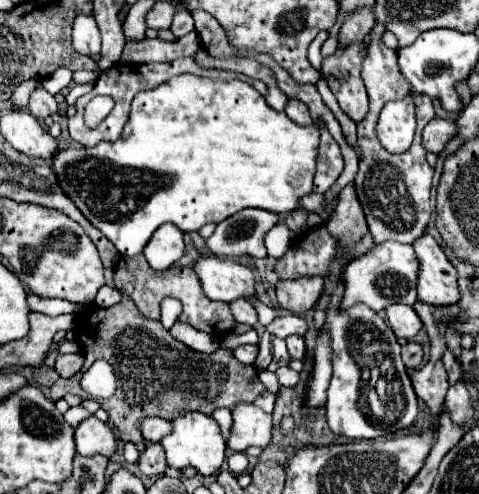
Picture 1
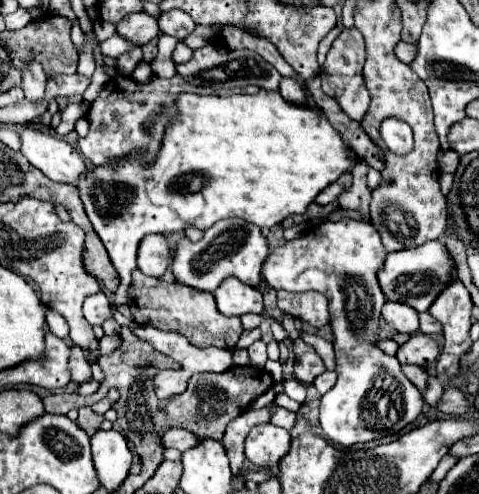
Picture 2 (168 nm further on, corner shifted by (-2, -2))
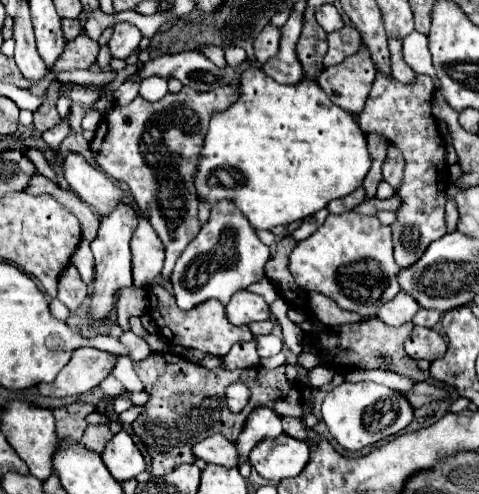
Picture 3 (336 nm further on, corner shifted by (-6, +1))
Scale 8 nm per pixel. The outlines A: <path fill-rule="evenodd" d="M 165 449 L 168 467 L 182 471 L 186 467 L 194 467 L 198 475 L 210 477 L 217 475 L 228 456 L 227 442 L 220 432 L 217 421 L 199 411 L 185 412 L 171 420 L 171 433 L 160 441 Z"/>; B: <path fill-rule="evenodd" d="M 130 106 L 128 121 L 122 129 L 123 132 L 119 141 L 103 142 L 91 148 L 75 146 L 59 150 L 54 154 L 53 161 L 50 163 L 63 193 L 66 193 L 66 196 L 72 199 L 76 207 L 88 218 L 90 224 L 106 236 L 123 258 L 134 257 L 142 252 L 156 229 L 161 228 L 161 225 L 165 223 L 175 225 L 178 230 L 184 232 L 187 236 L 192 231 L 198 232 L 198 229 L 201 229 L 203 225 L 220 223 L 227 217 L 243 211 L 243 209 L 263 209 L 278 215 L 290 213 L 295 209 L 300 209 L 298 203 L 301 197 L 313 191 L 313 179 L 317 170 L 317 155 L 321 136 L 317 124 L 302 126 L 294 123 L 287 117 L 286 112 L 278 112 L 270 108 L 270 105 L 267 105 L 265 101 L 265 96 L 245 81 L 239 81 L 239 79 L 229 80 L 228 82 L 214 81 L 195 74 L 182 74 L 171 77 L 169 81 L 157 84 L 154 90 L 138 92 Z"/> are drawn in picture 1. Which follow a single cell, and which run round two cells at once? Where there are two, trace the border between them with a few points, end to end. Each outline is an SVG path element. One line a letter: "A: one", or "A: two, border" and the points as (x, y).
A: one
B: one

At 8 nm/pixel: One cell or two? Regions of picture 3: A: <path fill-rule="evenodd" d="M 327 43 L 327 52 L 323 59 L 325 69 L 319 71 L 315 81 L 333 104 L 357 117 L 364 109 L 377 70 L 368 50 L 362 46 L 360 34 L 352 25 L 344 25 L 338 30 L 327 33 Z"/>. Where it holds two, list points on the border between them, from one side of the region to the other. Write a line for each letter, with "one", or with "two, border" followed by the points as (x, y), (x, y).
A: two, border (362, 46), (356, 53), (349, 55), (335, 65), (325, 68)

